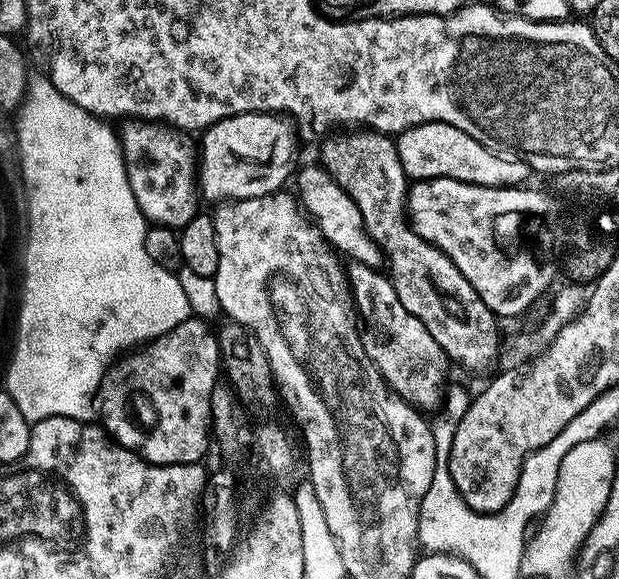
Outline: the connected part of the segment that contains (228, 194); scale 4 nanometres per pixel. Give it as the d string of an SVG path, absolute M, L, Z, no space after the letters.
M266 112L236 114L208 127L200 135L201 146L199 142L200 197L224 204L278 193L294 169L293 134L288 124L284 117Z

